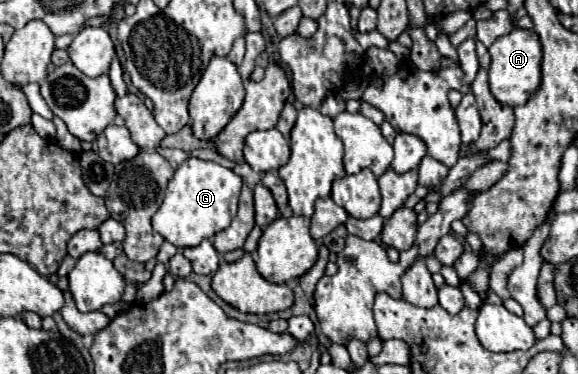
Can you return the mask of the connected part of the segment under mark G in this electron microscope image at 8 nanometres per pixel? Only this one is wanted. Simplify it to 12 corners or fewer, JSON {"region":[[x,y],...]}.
{"region":[[188,157],[152,227],[178,249],[230,227],[242,179]]}

